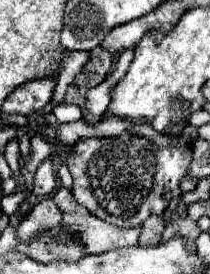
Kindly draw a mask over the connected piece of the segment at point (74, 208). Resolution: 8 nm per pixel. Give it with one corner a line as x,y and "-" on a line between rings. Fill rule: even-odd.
62,186
53,195
53,200
63,212
63,224
85,244
87,254
103,254
121,246
137,246
141,226
119,228
97,216
91,216
85,206
75,202
71,190

